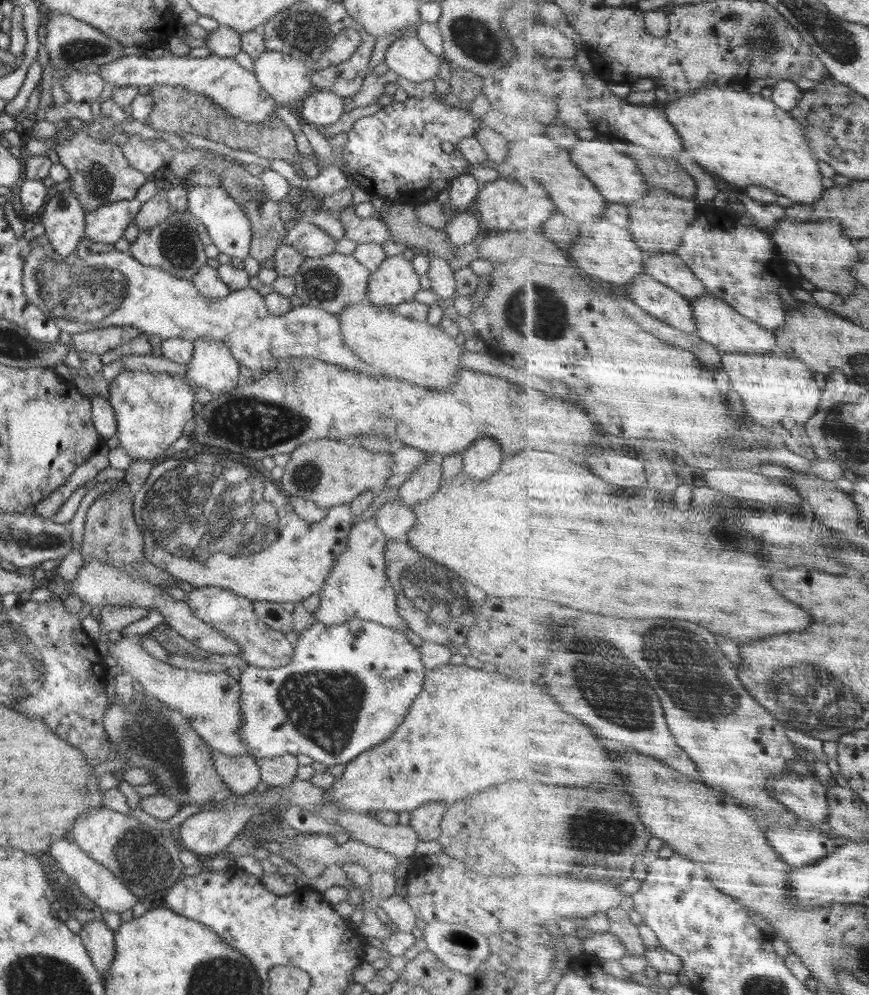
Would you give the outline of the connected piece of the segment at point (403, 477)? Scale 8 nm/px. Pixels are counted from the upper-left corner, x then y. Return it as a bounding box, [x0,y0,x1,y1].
[384,445,432,487]

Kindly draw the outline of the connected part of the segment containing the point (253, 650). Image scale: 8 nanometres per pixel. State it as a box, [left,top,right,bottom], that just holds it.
[186,587,294,669]

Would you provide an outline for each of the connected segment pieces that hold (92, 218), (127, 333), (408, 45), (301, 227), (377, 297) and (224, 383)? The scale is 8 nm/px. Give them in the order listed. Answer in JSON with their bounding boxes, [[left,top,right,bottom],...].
[[84,197,143,244],[70,326,142,356],[384,36,443,82],[284,217,337,258],[365,255,422,309],[185,340,241,398]]

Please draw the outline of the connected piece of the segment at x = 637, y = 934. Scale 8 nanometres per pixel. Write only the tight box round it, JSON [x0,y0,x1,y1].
[608,906,646,956]

